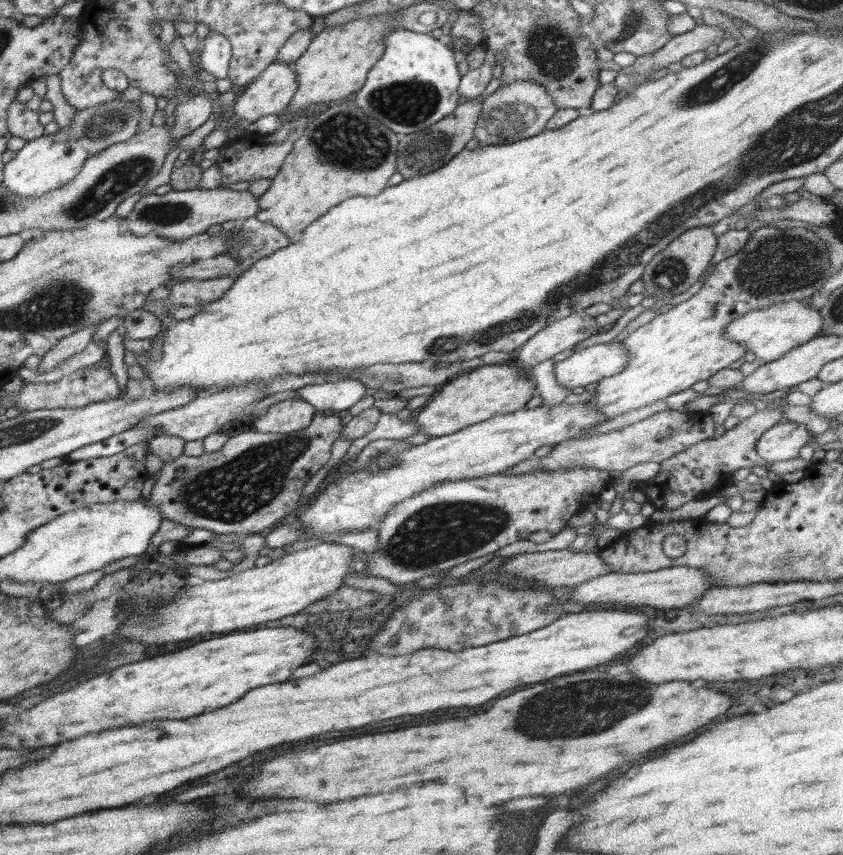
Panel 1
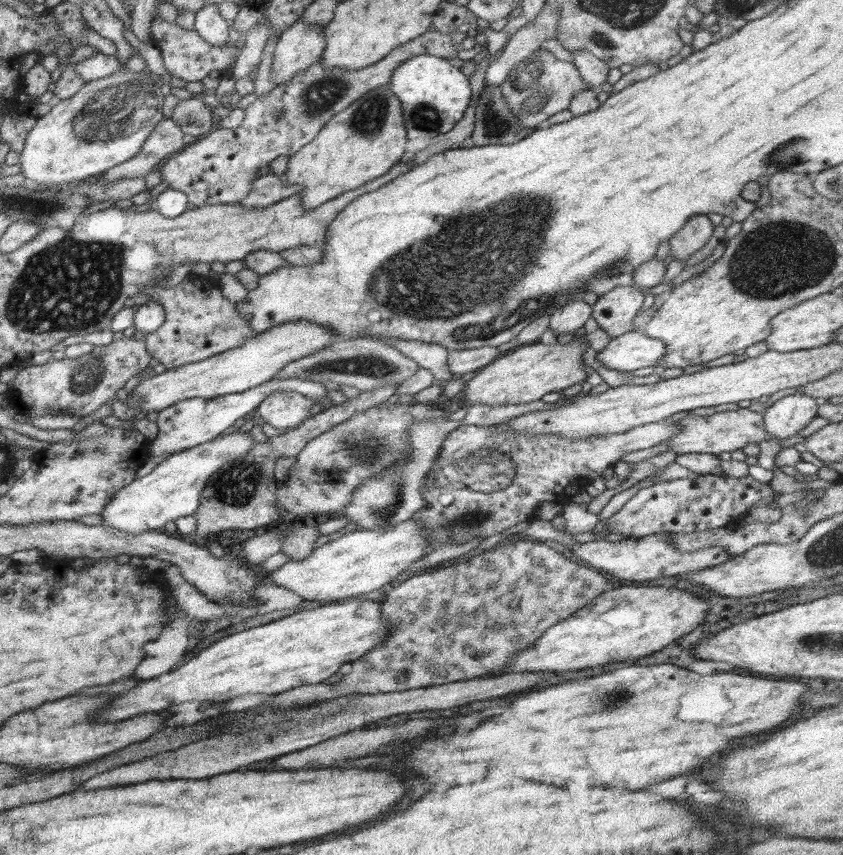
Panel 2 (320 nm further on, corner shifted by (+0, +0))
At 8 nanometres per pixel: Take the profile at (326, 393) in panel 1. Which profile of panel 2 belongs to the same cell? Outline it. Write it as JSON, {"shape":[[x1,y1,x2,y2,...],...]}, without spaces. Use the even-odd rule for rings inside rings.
{"shape":[[299,378,272,379,244,392,225,394,211,399,198,397,179,400,176,404,172,404,172,406,163,408,158,412,156,420,159,428,158,434,151,442,151,445,148,446,150,453,146,460,152,457,158,458,158,456,164,456,168,452,189,449,214,440,222,432,226,432,226,428,233,426,238,418,250,417,254,413,255,408,260,404,260,401,276,391,296,391,314,402,329,401,327,396,328,390,322,383,300,380]]}

